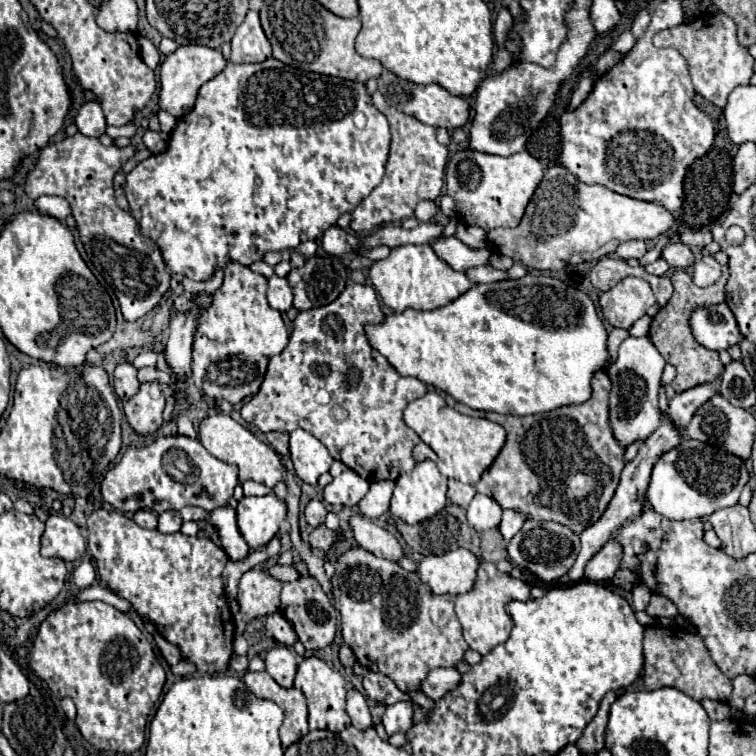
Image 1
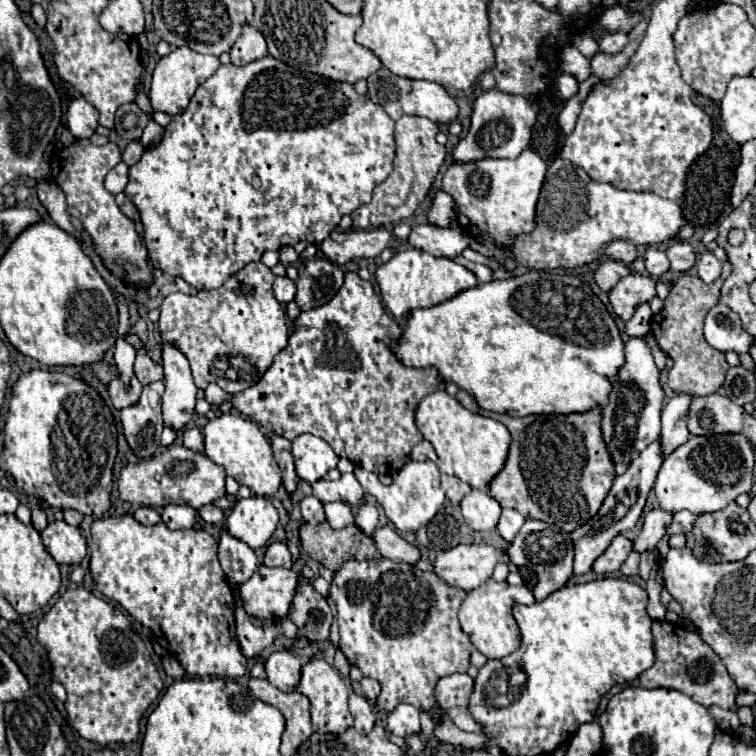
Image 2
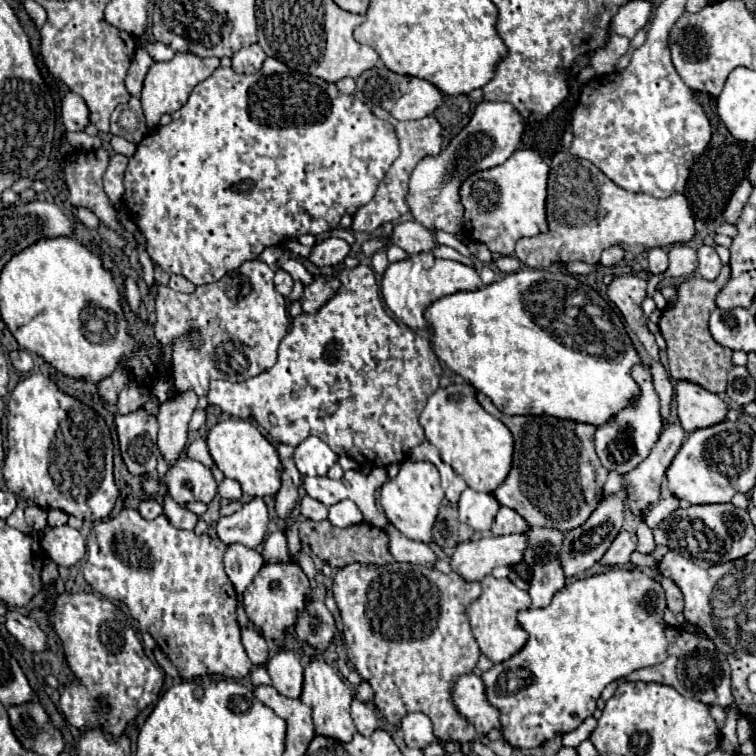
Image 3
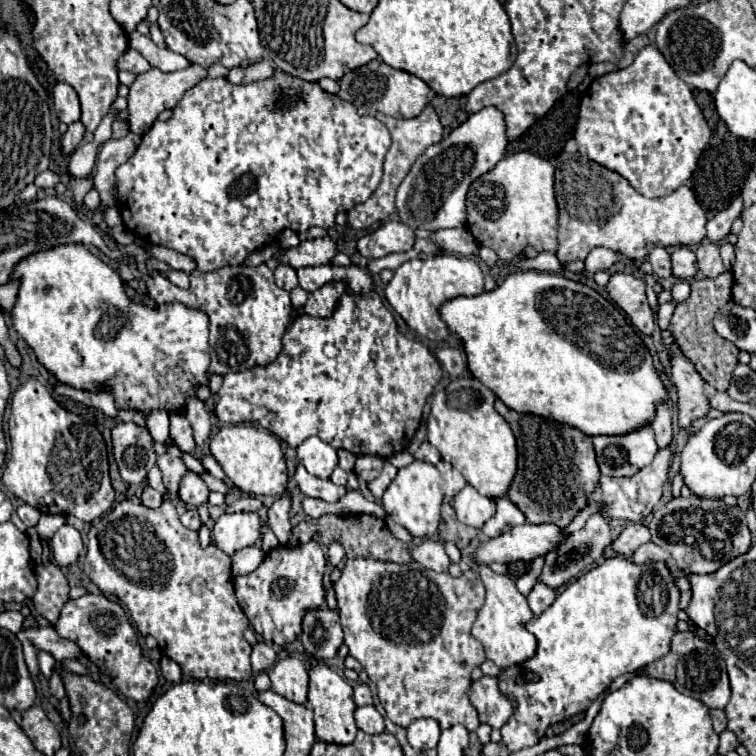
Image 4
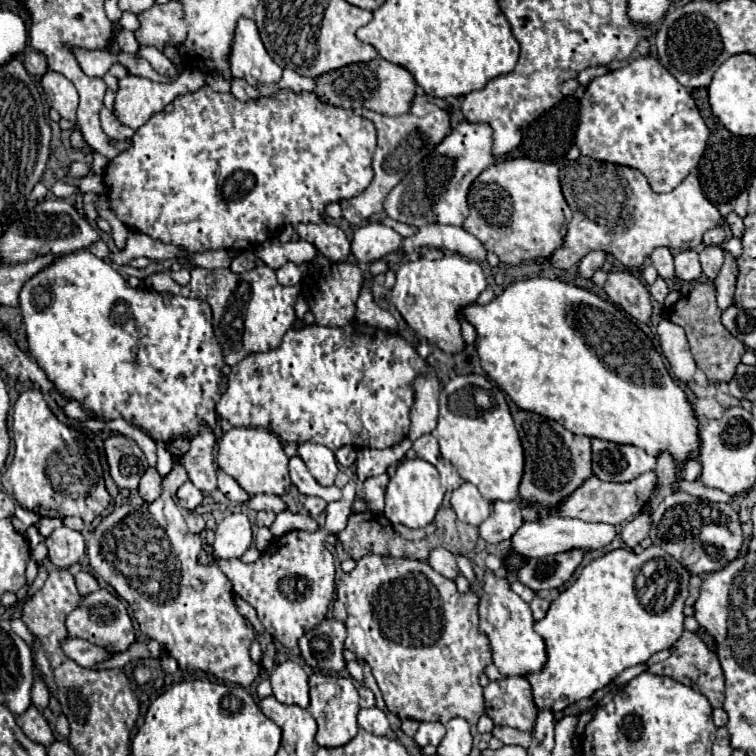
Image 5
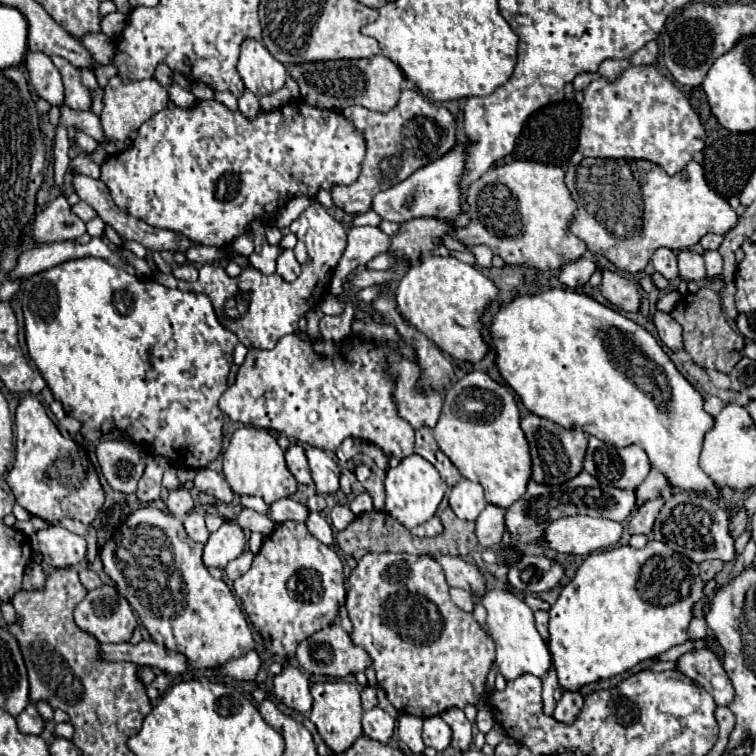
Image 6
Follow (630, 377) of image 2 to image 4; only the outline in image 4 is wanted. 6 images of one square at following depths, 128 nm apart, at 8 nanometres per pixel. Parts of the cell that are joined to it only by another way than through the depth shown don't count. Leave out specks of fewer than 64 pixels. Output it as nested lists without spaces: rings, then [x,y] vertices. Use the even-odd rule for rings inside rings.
[[[650,424],[622,436],[596,436],[596,460],[606,476],[632,476],[648,466],[658,450]]]

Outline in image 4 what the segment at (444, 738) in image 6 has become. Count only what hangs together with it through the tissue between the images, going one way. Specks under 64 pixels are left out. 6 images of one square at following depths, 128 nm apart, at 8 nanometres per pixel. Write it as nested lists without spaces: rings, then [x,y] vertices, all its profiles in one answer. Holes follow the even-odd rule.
[[[420,718],[414,720],[408,728],[408,742],[414,750],[428,750],[428,748],[436,748],[438,740],[440,740],[440,726],[436,724],[436,720],[432,718]]]

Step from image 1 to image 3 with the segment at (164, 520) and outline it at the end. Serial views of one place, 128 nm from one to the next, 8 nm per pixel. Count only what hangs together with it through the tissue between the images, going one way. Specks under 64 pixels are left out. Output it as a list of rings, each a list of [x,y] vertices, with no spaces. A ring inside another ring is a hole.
[[[164,496],[164,516],[178,530],[192,530],[198,522],[198,516],[194,512],[190,512],[188,508],[182,508],[170,496]]]

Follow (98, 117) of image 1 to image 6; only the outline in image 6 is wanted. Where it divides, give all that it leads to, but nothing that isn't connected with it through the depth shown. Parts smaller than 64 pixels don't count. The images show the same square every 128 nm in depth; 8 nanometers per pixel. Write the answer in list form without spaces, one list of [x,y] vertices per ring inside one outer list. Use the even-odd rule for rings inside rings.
[[[28,52],[26,66],[30,70],[30,82],[36,88],[38,96],[56,108],[64,106],[64,82],[52,60],[42,52]],[[74,130],[74,144],[76,148],[80,148],[84,154],[92,154],[98,148],[98,142],[94,138],[90,138],[88,134],[84,134],[82,130]]]

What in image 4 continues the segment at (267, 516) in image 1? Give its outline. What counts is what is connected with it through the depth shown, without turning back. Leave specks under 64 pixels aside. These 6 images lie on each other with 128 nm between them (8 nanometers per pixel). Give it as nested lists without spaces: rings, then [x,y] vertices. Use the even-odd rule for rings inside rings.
[[[256,512],[222,514],[212,528],[212,536],[216,546],[232,556],[236,550],[260,540],[260,526],[262,522]]]

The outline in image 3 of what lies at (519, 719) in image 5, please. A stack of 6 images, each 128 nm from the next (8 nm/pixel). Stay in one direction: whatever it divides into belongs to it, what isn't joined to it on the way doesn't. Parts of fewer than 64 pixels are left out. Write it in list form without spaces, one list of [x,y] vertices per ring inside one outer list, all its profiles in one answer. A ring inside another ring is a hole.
[[[464,674],[452,684],[452,704],[456,712],[476,728],[476,734],[488,734],[500,726],[498,712],[486,702],[484,684],[474,674]]]

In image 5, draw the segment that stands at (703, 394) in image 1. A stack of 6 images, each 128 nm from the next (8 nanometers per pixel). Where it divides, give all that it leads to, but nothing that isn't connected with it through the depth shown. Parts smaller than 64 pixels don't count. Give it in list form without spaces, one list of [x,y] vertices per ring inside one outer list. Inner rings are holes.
[[[650,470],[632,482],[616,482],[616,484],[602,482],[600,478],[592,476],[564,504],[560,504],[560,508],[556,508],[556,512],[552,512],[552,514],[580,518],[584,522],[604,522],[604,524],[614,524],[614,526],[624,524],[644,510],[644,506],[648,504],[648,500],[656,492],[656,486],[658,486],[656,470]]]

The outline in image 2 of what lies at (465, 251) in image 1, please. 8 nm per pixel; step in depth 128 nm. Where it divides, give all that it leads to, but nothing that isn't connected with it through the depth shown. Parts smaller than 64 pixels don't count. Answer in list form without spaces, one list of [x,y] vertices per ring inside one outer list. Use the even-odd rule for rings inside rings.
[[[434,224],[414,226],[408,244],[412,248],[420,248],[430,252],[432,256],[456,258],[468,248],[468,234],[462,228],[440,228]]]

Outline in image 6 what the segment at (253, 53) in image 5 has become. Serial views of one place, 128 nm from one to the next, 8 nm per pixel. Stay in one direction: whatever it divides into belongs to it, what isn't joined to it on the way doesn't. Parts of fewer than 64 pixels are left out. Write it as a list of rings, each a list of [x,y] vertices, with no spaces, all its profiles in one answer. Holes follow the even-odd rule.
[[[246,38],[242,42],[238,74],[244,82],[244,86],[248,90],[256,92],[256,96],[264,96],[274,90],[280,90],[288,76],[284,64],[280,64],[264,48],[264,44],[254,38]]]

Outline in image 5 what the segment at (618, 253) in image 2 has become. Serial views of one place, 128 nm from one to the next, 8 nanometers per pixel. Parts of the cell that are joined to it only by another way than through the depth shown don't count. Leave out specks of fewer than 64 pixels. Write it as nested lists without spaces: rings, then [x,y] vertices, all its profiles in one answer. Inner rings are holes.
[[[592,250],[592,252],[588,252],[588,254],[580,260],[578,272],[580,272],[582,278],[592,278],[592,274],[594,274],[598,268],[602,268],[604,262],[606,262],[606,252],[602,252],[602,250]]]

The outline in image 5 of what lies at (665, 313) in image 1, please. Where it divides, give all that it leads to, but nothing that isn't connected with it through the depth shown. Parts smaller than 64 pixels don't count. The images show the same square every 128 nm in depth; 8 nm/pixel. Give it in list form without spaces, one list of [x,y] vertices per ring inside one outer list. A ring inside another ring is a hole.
[[[694,284],[692,292],[688,296],[682,296],[672,308],[670,308],[670,322],[684,328],[692,356],[696,360],[696,366],[708,376],[710,382],[730,382],[736,366],[740,364],[742,354],[746,352],[746,346],[740,344],[740,340],[732,338],[728,330],[720,324],[722,310],[716,304],[716,288],[712,284]]]

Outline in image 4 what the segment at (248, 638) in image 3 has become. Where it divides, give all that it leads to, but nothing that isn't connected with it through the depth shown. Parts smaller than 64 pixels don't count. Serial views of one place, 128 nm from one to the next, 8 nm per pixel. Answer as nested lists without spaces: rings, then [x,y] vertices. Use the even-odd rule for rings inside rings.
[[[264,642],[254,644],[252,648],[252,670],[254,672],[266,672],[274,660],[276,660],[276,652],[270,646],[266,646]]]

